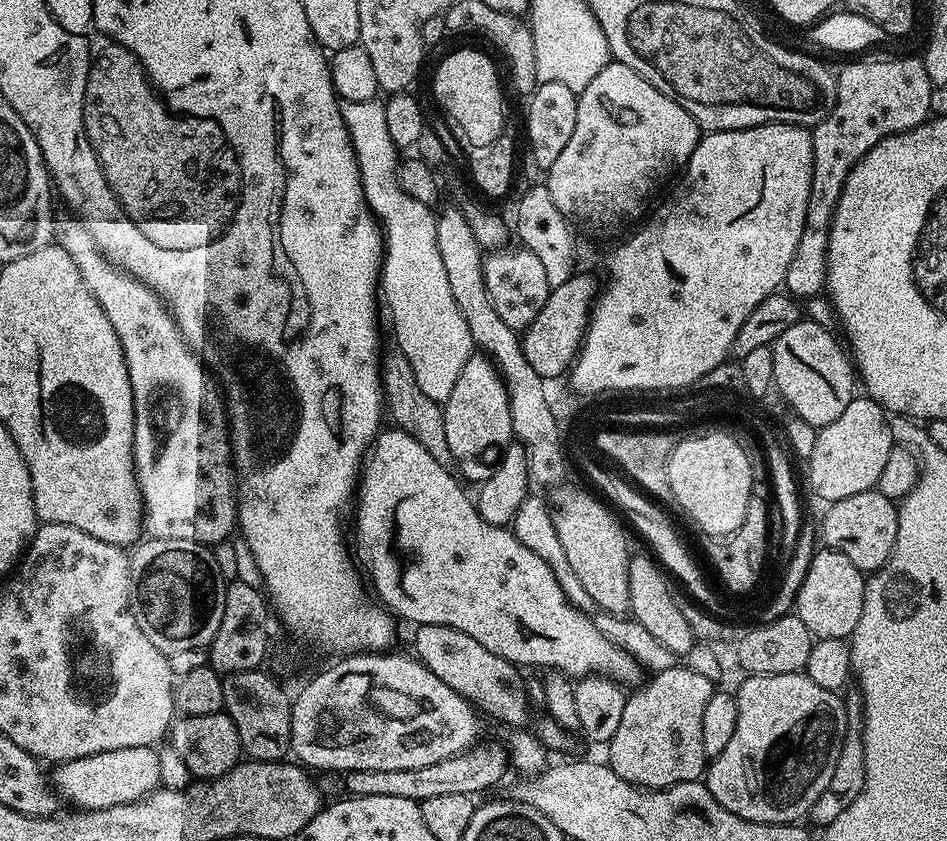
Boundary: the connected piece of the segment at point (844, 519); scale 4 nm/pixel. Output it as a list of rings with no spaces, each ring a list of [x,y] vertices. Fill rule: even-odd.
[[[873,490],[831,501],[827,508],[824,521],[818,524],[818,536],[823,547],[846,554],[846,558],[850,558],[850,562],[865,574],[879,572],[890,558],[898,538],[898,508],[894,501]]]

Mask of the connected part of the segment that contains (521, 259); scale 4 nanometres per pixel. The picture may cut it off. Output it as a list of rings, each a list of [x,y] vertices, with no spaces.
[[[503,246],[489,251],[484,256],[484,281],[488,300],[494,306],[494,310],[498,310],[498,318],[502,318],[502,322],[506,322],[510,330],[520,334],[530,326],[530,322],[534,322],[534,318],[538,318],[538,310],[546,306],[550,289],[541,259],[526,247],[510,247]]]

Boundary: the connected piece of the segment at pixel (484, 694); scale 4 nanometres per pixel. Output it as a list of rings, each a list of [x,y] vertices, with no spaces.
[[[422,624],[415,632],[415,659],[425,664],[434,678],[442,678],[450,690],[469,700],[485,717],[493,716],[504,724],[516,724],[512,726],[522,725],[520,723],[528,716],[528,692],[524,689],[523,678],[516,673],[519,672],[517,665],[506,658],[498,658],[498,654],[490,654],[482,642],[474,642],[470,634],[462,634],[450,626]]]

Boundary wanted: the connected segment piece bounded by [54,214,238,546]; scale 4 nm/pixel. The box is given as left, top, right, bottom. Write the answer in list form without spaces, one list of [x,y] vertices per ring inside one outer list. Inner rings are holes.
[[[64,214],[61,220],[59,217],[54,224],[54,243],[70,254],[74,266],[78,266],[78,274],[82,274],[82,282],[86,282],[90,294],[98,298],[98,306],[106,310],[106,318],[110,318],[110,326],[114,326],[114,334],[118,334],[122,344],[136,411],[132,465],[140,497],[144,500],[143,531],[153,540],[182,538],[205,546],[222,543],[238,528],[238,480],[230,463],[230,433],[226,427],[226,408],[221,393],[208,388],[209,373],[200,357],[180,335],[180,327],[176,325],[167,304],[141,280],[107,260],[98,246],[94,246],[81,220],[68,214]]]

